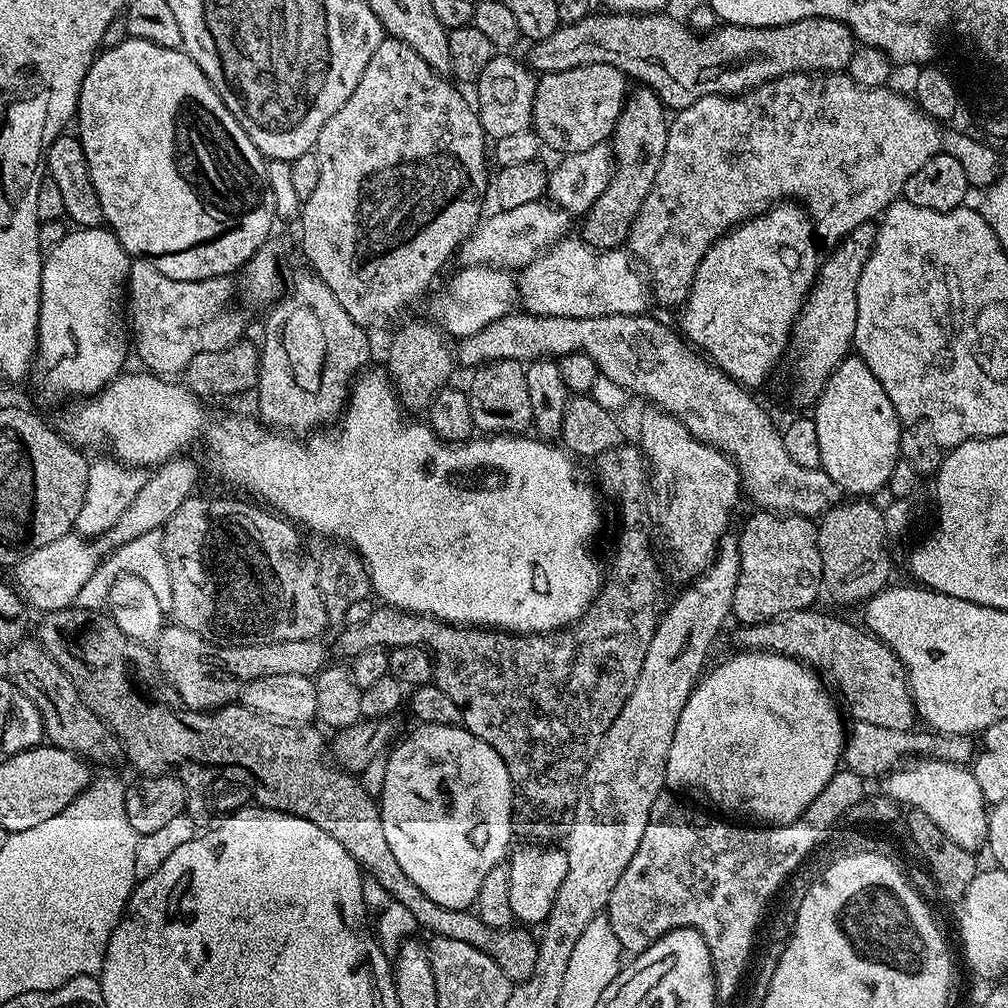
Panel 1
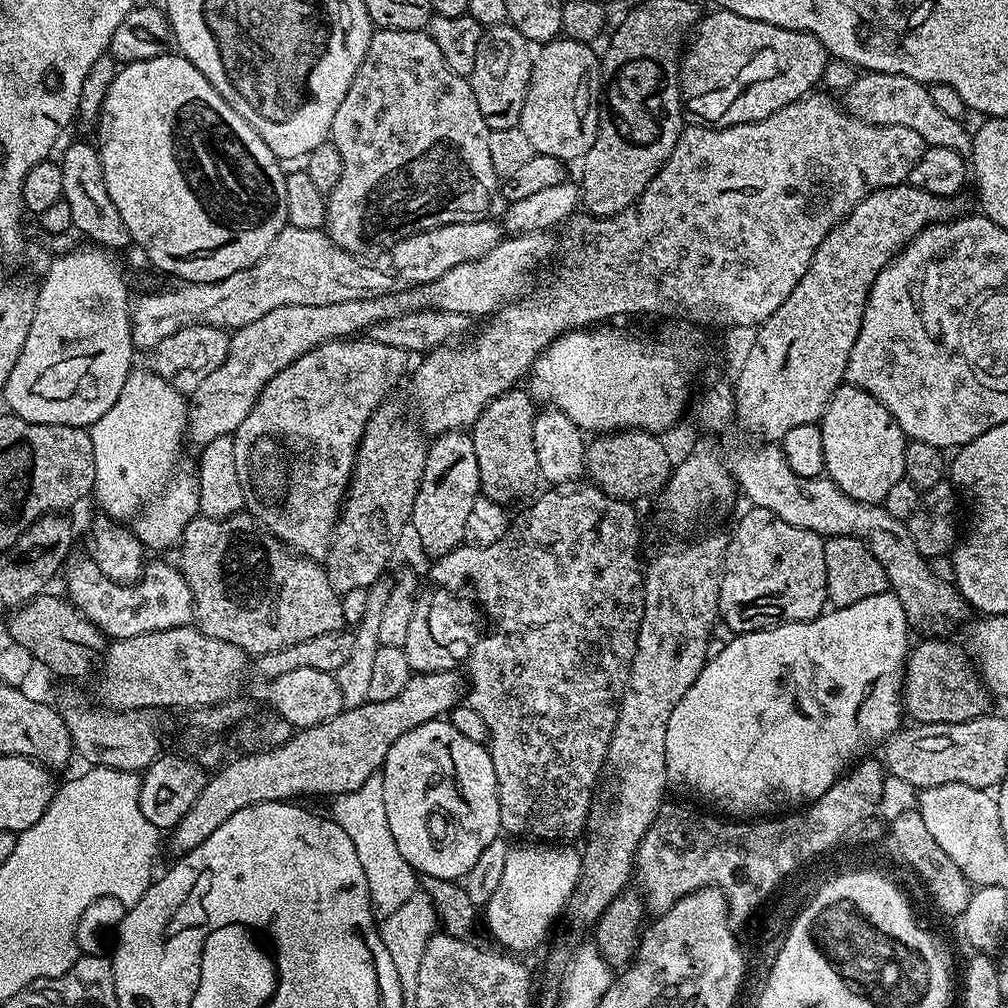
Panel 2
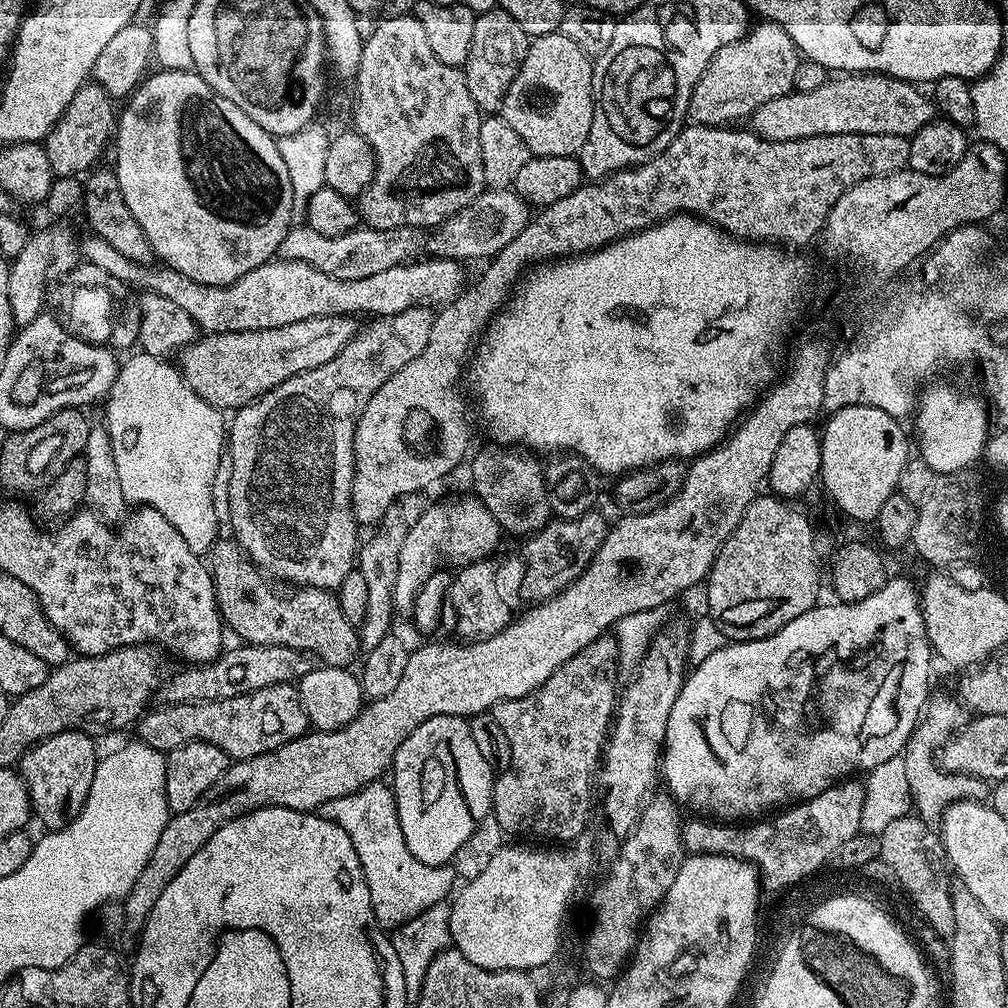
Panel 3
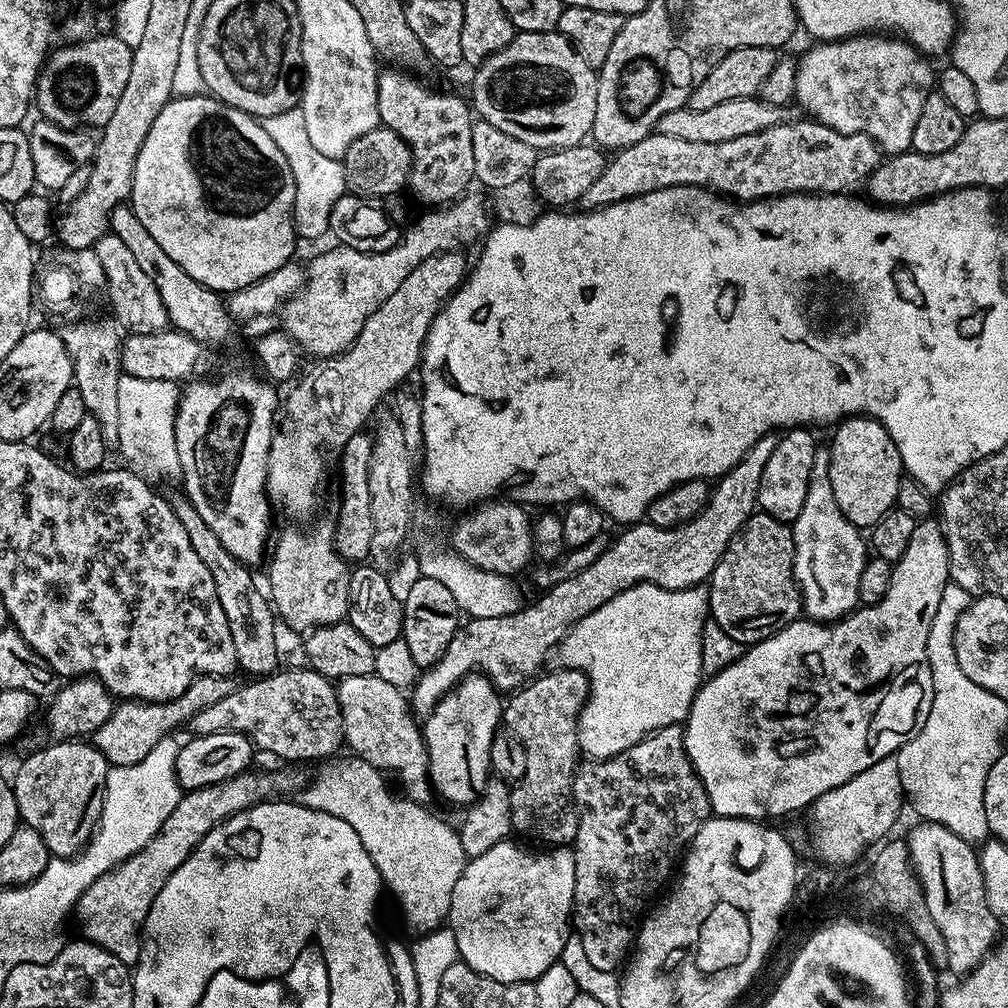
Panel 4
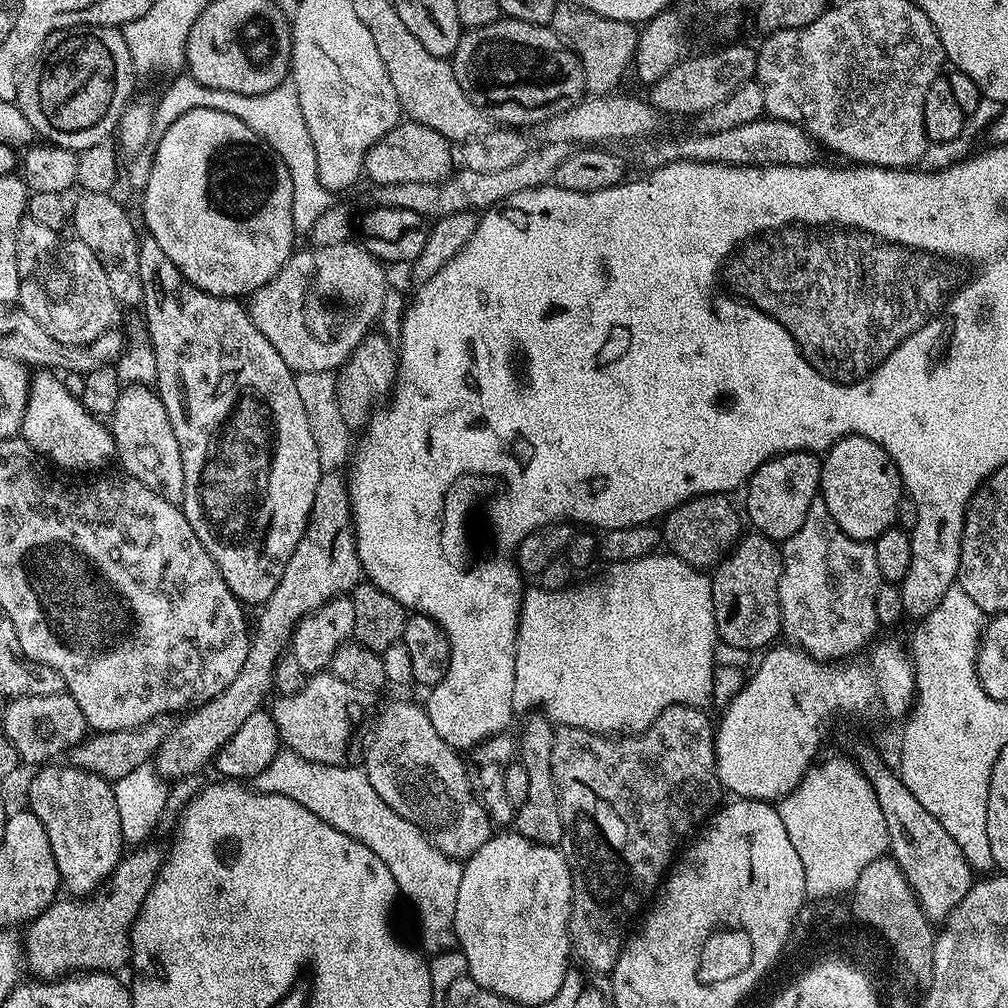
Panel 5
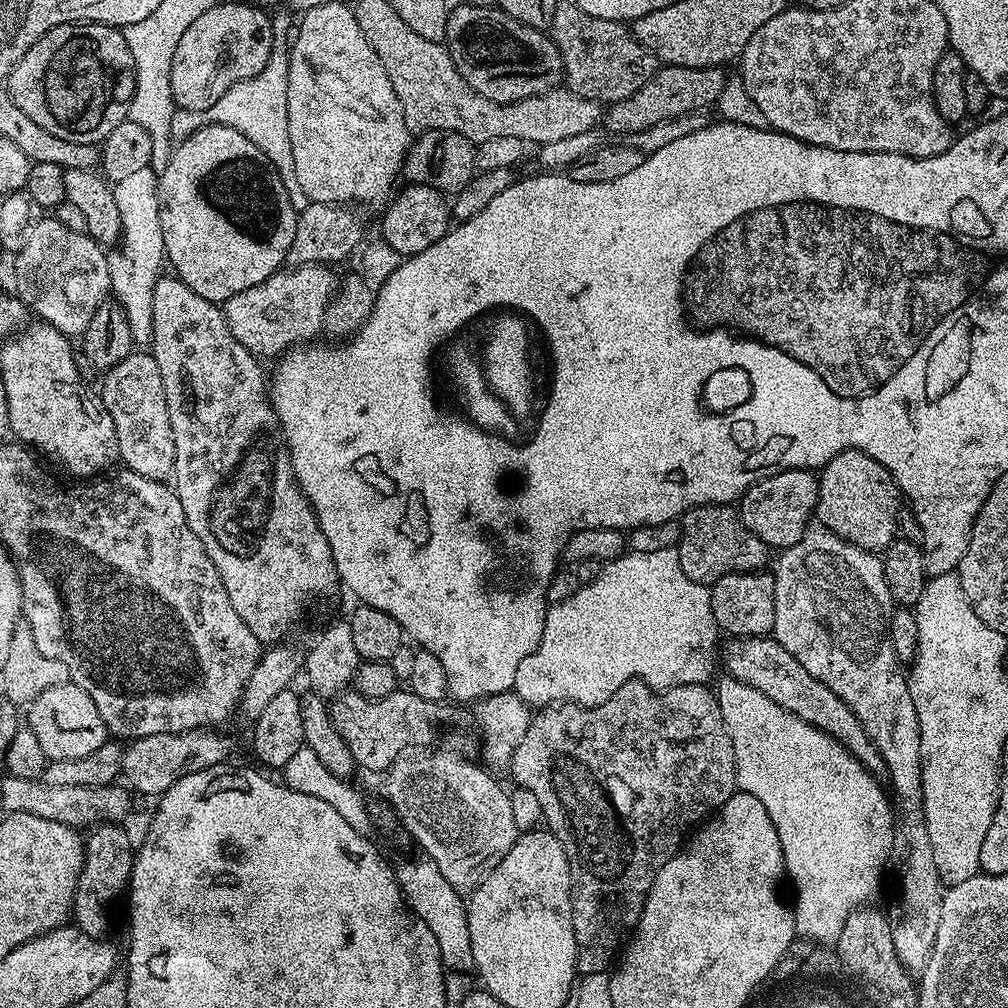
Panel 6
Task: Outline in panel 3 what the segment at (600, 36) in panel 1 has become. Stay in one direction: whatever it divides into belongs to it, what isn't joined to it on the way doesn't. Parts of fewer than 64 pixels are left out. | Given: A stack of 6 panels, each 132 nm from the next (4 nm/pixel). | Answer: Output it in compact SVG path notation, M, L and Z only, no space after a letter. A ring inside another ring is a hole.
M760 22L738 42L722 46L712 56L707 70L702 74L688 107L689 117L695 123L709 126L732 126L735 120L747 121L770 98L785 96L796 87L801 54L794 46L790 34L780 24Z

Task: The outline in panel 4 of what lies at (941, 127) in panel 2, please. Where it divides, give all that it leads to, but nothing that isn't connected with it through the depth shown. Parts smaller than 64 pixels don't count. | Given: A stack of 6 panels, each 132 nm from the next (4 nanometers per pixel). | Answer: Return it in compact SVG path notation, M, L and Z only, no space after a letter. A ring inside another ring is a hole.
M729 98L727 102L718 102L718 106L710 106L707 110L694 110L682 107L670 110L670 114L662 114L656 124L656 132L666 134L670 138L682 138L686 142L730 142L730 138L743 138L745 134L758 134L762 130L770 130L770 126L785 123L784 108L757 98Z

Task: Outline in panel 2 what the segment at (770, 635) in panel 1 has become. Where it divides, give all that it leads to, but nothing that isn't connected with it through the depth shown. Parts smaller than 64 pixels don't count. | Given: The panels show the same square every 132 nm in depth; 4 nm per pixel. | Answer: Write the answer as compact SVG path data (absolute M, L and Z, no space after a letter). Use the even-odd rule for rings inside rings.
M924 640L909 651L904 666L902 708L913 716L916 724L957 724L982 715L982 681L965 652L948 640Z

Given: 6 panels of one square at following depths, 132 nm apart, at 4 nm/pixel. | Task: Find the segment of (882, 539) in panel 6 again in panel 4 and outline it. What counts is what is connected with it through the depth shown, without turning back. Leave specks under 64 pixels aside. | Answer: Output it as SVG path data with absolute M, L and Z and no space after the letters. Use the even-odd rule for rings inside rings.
M870 416L845 419L836 430L828 448L830 487L834 490L834 499L855 528L871 530L891 508L896 507L898 486L905 475L900 451L898 446L894 446L894 438L890 438L888 431Z

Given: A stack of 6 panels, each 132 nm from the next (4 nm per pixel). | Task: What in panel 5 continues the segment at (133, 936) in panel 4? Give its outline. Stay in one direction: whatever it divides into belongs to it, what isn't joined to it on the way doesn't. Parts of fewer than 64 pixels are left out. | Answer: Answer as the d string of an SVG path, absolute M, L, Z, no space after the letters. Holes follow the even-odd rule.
M141 843L121 856L111 876L92 895L57 898L41 916L27 925L28 933L22 936L22 956L27 967L28 964L32 967L33 977L47 982L82 971L112 972L129 963L132 927L166 855L163 847L160 849L152 843Z

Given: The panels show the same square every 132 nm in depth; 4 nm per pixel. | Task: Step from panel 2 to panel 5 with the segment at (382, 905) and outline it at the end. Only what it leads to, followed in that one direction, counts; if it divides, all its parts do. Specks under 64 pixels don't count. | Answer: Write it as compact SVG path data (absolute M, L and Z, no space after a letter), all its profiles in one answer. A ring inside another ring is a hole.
M282 750L274 762L262 770L262 774L254 777L254 788L255 791L278 794L306 806L310 814L318 814L318 818L342 830L342 834L360 840L374 850L374 854L386 862L386 870L394 874L399 895L403 899L405 896L416 911L416 920L424 935L423 951L428 951L428 954L453 951L457 947L454 902L458 902L463 863L442 854L442 850L429 842L427 834L414 826L414 822L406 822L402 814L394 814L394 810L378 798L378 790L370 786L370 778L363 767L352 767L310 762L298 754Z

